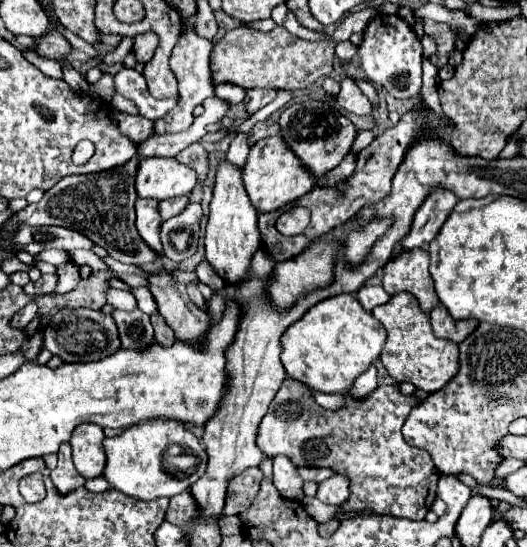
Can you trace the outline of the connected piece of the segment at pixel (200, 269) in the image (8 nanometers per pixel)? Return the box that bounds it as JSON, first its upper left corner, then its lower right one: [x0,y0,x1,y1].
[197,262,225,290]

